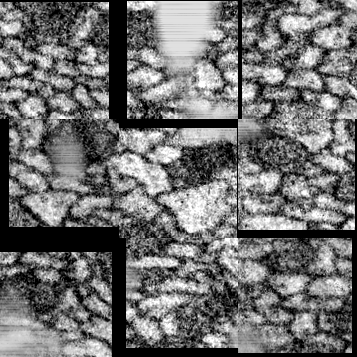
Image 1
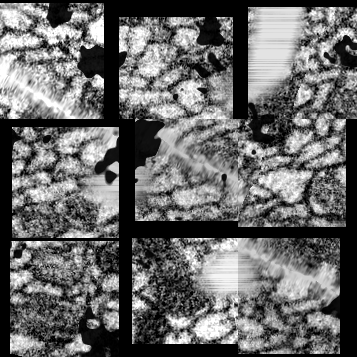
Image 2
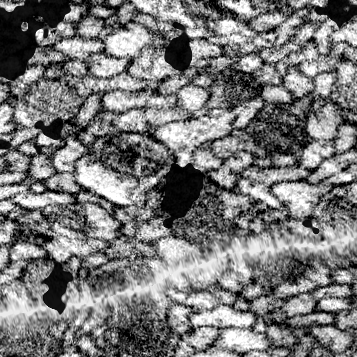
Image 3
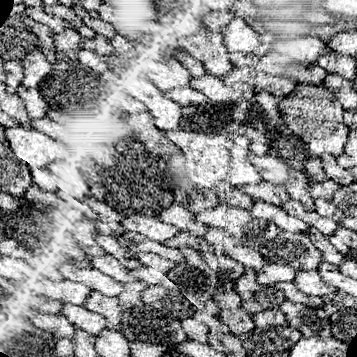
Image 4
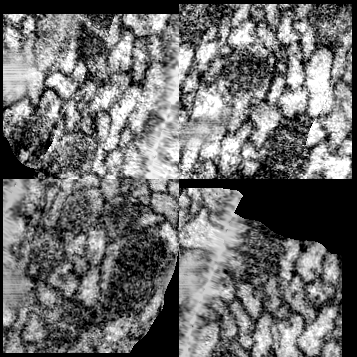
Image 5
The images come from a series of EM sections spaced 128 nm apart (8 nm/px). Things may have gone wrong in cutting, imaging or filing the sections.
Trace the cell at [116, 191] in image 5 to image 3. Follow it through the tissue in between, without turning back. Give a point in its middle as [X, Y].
[178, 323]

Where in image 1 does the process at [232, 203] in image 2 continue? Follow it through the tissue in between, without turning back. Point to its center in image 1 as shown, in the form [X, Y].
[102, 287]

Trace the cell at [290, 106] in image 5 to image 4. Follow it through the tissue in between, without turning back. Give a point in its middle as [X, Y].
[186, 95]

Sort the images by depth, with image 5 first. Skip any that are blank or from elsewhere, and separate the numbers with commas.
5, 1, 4, 2, 3

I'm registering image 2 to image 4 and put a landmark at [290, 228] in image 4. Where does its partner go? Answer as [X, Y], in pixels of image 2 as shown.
[60, 198]

